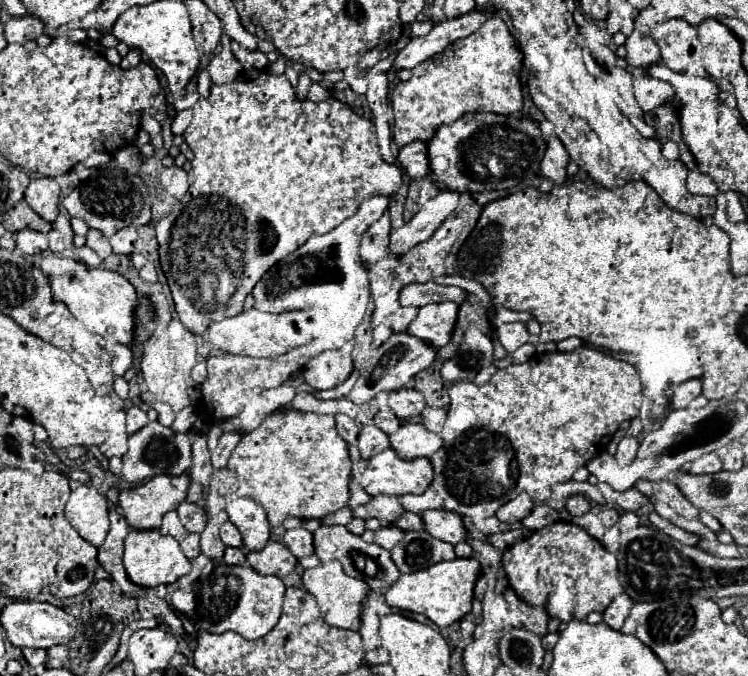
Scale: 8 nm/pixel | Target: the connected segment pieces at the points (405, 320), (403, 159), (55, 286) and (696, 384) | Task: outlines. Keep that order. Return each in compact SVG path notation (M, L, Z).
M400 308L400 310L396 310L390 318L388 318L388 326L390 326L390 330L396 334L396 332L404 332L406 328L408 328L408 324L410 324L410 320L414 318L414 314L416 314L416 310L414 308Z
M412 142L408 146L402 146L398 152L398 162L406 170L406 174L414 180L422 180L428 174L428 158L426 158L426 146L424 142Z
M46 256L40 262L40 270L50 278L54 300L66 304L66 308L80 320L84 326L100 334L106 342L118 342L128 346L132 332L132 306L136 304L134 286L124 280L120 274L106 268L90 268L84 262L78 262L68 256Z
M690 380L690 382L684 382L680 386L676 386L672 390L672 396L670 396L670 402L668 406L672 410L678 410L678 408L686 408L698 394L702 392L702 386L700 386L700 380Z

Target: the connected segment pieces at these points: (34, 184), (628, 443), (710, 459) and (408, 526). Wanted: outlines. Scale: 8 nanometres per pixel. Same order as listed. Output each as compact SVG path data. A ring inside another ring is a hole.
M38 176L30 178L30 184L26 186L24 192L24 200L38 216L52 224L54 218L58 216L58 192L60 188L52 178Z
M628 436L628 438L622 438L620 444L618 444L618 452L616 452L616 460L620 466L626 466L634 460L634 454L636 454L636 446L638 446L638 440Z
M706 454L690 464L692 474L712 474L712 472L720 472L720 470L722 470L722 462L716 454Z
M404 512L400 518L396 518L392 522L396 528L400 528L402 532L404 530L420 530L422 528L422 518L418 514L412 514L412 512Z

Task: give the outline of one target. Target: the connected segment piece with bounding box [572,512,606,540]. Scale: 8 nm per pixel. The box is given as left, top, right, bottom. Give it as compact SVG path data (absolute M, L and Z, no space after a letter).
M586 512L584 516L576 516L576 518L572 518L578 526L582 526L592 538L596 538L596 540L600 540L602 536L604 536L604 524L602 524L602 520L596 516L596 514L592 514L592 512Z

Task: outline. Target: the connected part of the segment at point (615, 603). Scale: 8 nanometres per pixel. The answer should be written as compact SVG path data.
M620 594L620 596L616 596L616 598L608 604L608 608L602 612L602 620L604 620L610 628L618 630L618 628L622 626L622 622L626 620L630 608L632 608L632 602L628 600L628 596Z

